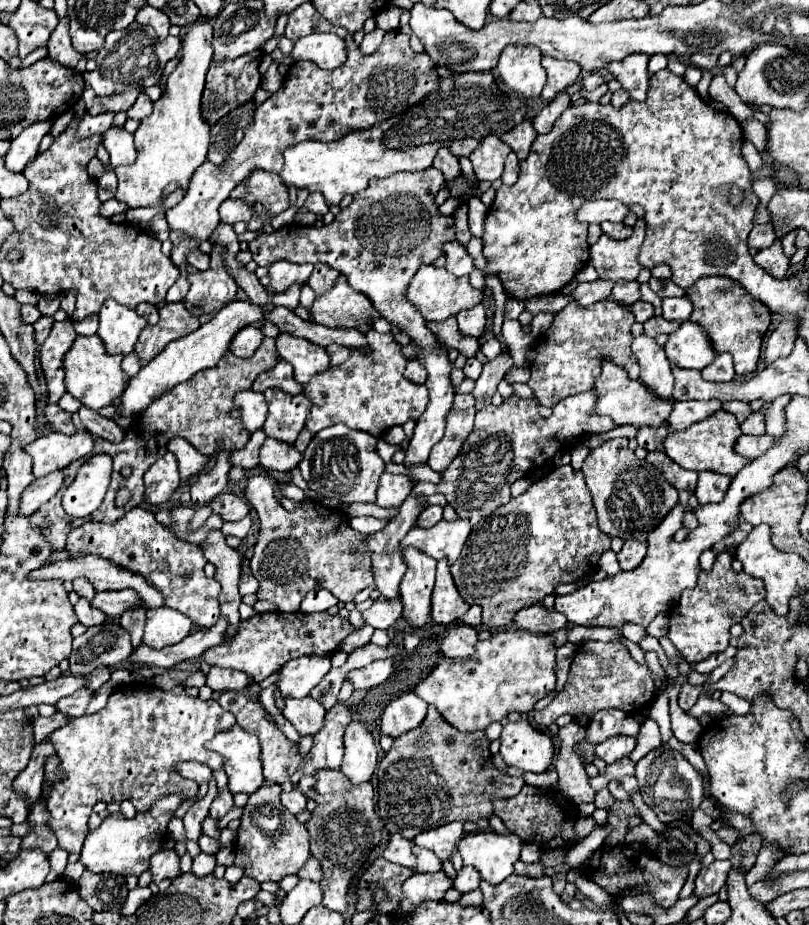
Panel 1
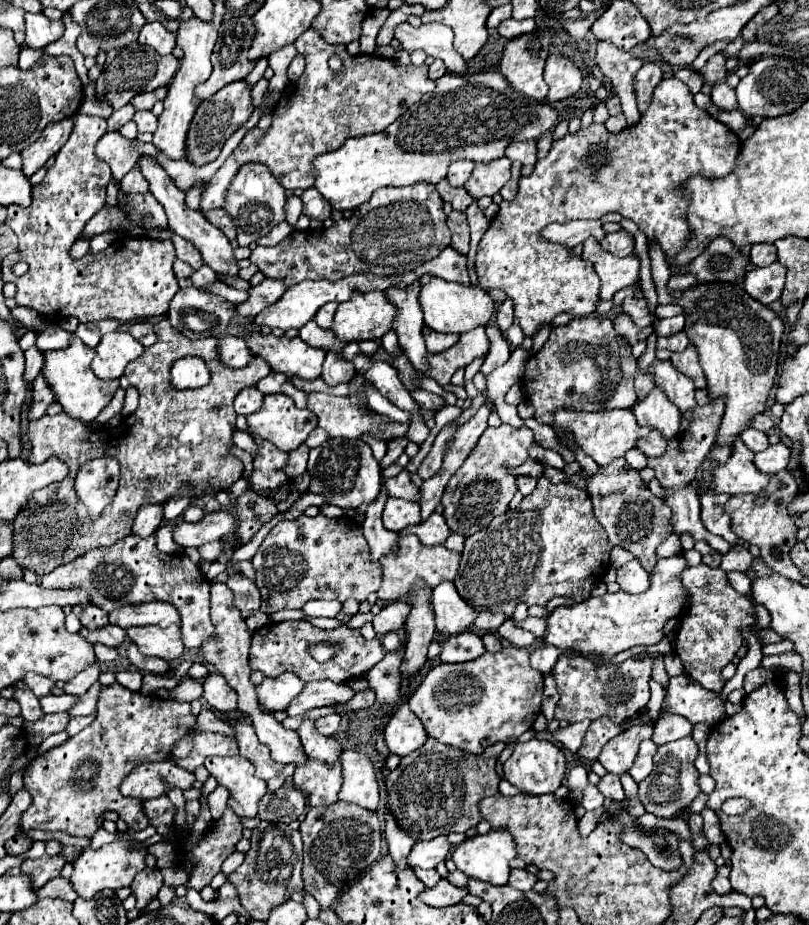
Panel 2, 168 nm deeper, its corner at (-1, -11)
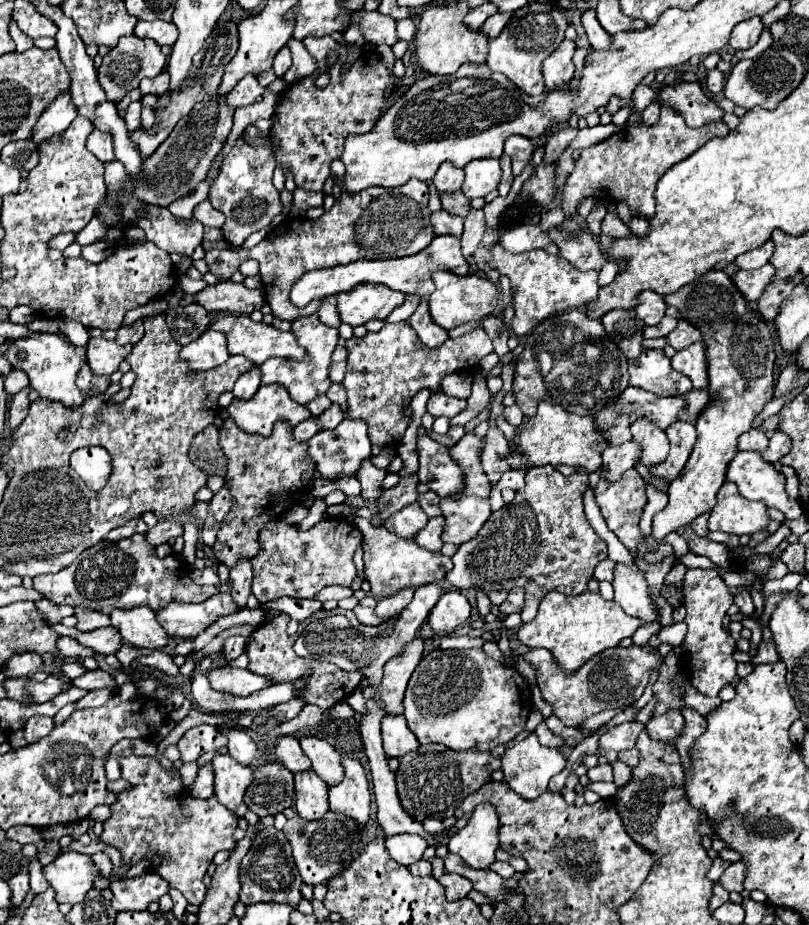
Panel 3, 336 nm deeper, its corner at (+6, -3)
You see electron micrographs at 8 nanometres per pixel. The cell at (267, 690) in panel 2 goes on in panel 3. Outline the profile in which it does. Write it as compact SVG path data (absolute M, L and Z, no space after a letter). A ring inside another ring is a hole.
M229 665L211 669L209 681L211 681L213 689L227 691L227 693L241 695L241 697L247 697L247 695L251 695L255 691L261 691L261 689L275 683L271 677L251 673L249 669L233 669Z

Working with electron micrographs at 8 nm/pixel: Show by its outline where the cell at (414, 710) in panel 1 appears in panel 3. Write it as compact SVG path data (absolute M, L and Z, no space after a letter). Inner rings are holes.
M385 715L381 719L383 747L389 757L401 757L407 751L415 751L419 747L417 737L409 731L403 715Z

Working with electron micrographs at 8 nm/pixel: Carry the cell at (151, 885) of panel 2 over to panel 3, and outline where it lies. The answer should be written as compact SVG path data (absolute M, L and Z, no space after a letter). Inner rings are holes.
M103 852L93 855L93 862L98 865L103 876L109 878L113 875L113 865L110 858Z

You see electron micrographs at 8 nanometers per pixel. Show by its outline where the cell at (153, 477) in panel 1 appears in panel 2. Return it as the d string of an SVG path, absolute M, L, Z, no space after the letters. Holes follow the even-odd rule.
M146 503L136 519L134 519L134 527L132 527L132 535L138 535L138 537L148 537L152 535L162 523L162 505L152 505L152 503Z

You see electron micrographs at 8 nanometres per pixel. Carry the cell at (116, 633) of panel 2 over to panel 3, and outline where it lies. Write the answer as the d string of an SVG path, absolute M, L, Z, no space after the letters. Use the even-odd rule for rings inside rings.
M62 623L52 624L51 628L59 635L73 637L81 645L91 647L93 651L97 651L101 655L115 653L121 647L121 635L115 627L103 627L103 629L95 629L95 631L87 631L87 633L77 631L75 627L66 627Z

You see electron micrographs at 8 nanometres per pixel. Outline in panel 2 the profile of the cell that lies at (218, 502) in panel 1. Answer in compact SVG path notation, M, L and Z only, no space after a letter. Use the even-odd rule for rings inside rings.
M218 511L218 513L204 515L204 519L196 525L186 521L176 523L172 537L174 537L174 543L186 549L186 547L200 547L208 541L224 539L234 529L236 529L236 519L226 511Z

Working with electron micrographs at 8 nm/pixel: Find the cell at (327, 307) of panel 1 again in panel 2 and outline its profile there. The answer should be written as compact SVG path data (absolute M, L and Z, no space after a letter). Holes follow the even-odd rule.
M370 291L366 295L360 295L360 293L354 293L350 301L346 303L340 303L338 309L336 309L336 315L334 315L334 325L332 325L332 331L336 333L338 339L344 339L344 341L364 341L364 339L378 339L382 337L386 331L392 329L392 319L396 315L396 307L386 299L384 291Z

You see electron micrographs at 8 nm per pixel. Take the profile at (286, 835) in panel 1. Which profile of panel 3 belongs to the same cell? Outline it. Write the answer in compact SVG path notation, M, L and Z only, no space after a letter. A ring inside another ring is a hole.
M263 825L253 835L253 843L247 855L241 859L241 893L239 901L245 905L273 901L273 903L291 903L297 905L301 901L299 887L303 881L299 879L299 871L295 871L295 861L291 855L291 845L283 831L275 829L275 825Z

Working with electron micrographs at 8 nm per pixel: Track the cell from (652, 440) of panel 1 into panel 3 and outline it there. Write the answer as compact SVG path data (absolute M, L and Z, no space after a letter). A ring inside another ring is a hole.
M675 421L667 427L665 433L669 437L671 449L669 449L667 459L655 467L655 475L663 477L665 481L673 481L681 473L681 469L685 467L685 463L693 451L693 445L697 439L697 429L695 429L693 421Z

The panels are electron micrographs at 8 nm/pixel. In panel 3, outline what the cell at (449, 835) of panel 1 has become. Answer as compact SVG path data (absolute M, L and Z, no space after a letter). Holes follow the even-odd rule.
M393 835L391 839L385 839L385 847L397 863L411 865L423 857L429 845L421 835Z

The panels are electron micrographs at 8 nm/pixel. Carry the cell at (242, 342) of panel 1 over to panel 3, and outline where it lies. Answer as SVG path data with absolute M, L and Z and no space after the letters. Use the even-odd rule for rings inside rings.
M207 329L197 341L185 345L179 357L187 359L195 371L207 371L223 365L231 355L227 351L227 337L221 331Z

